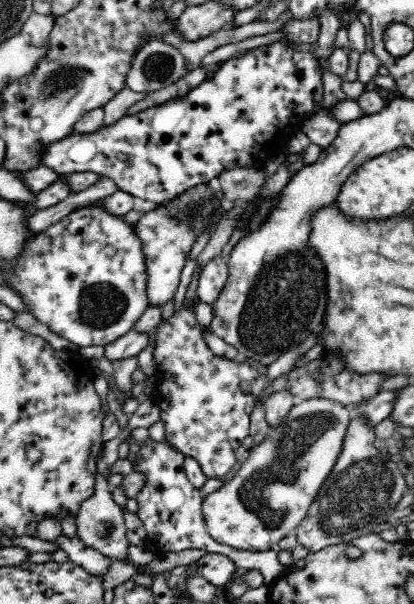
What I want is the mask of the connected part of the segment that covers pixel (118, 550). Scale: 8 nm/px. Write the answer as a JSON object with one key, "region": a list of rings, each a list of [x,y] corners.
{"region":[[[98,472],[97,475],[95,475],[95,491],[93,492],[93,495],[81,503],[79,511],[77,512],[76,535],[81,539],[81,542],[83,542],[85,546],[91,547],[103,555],[109,556],[111,559],[126,560],[135,565],[139,565],[127,557],[127,548],[130,546],[130,543],[127,539],[127,528],[123,517],[123,511],[113,500],[111,494],[112,490],[109,491],[107,488],[107,480],[104,473]]]}

